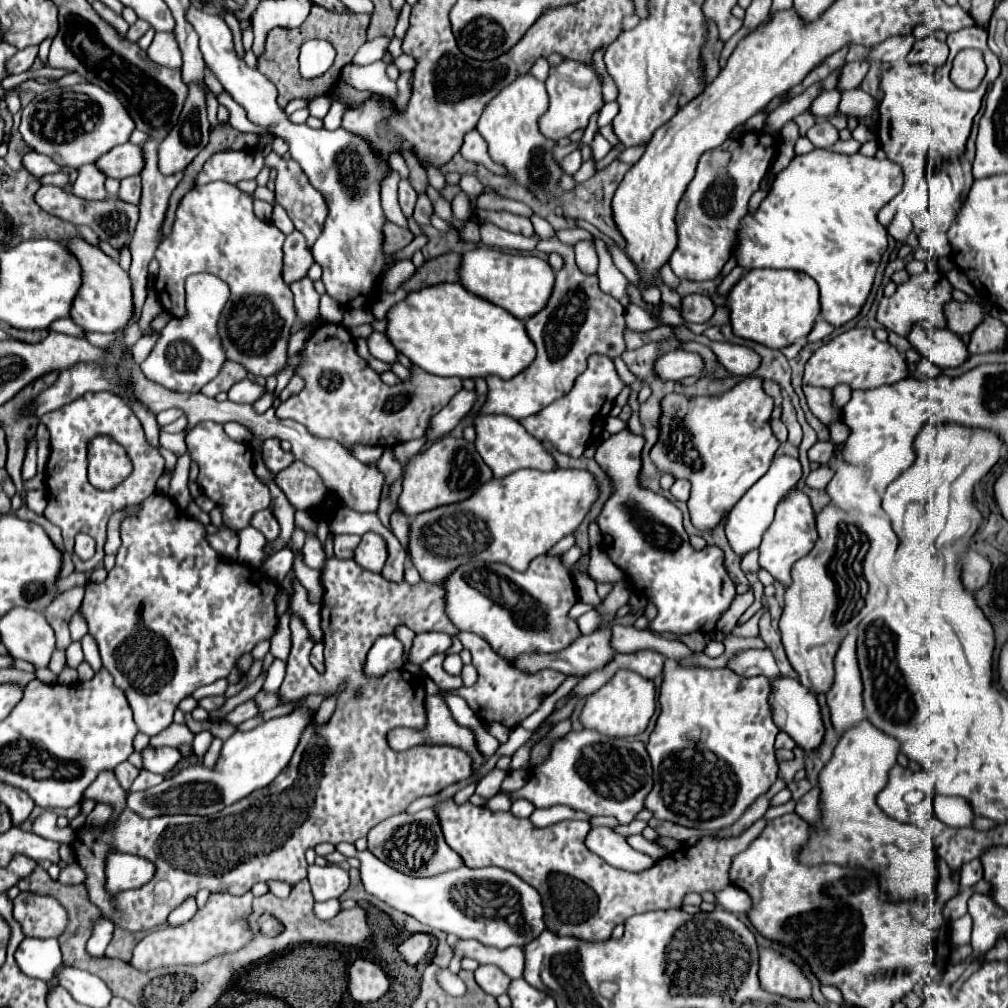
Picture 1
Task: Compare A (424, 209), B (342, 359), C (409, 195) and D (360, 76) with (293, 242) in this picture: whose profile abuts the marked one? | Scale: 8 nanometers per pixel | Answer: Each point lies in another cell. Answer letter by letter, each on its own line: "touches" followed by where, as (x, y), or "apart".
A: apart
B: apart
C: apart
D: apart

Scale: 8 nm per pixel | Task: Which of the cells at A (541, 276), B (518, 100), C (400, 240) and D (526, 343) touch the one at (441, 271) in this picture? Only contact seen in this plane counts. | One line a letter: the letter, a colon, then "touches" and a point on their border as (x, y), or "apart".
A: touches (460, 269)
B: apart
C: apart
D: touches (433, 285)

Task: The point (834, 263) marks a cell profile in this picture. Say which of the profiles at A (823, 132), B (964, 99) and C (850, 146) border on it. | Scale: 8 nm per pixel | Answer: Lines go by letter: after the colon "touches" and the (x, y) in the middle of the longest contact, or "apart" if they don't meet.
A: touches (822, 148)
B: touches (894, 196)
C: touches (843, 152)

